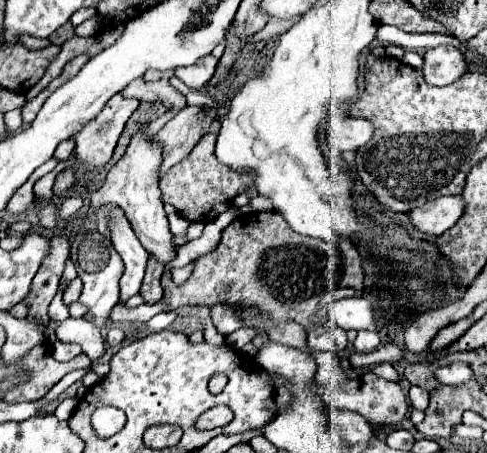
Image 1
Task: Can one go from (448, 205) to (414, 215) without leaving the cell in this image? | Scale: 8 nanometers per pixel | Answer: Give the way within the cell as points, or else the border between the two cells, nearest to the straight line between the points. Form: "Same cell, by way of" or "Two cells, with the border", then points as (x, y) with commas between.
Same cell, by way of (431, 214)

